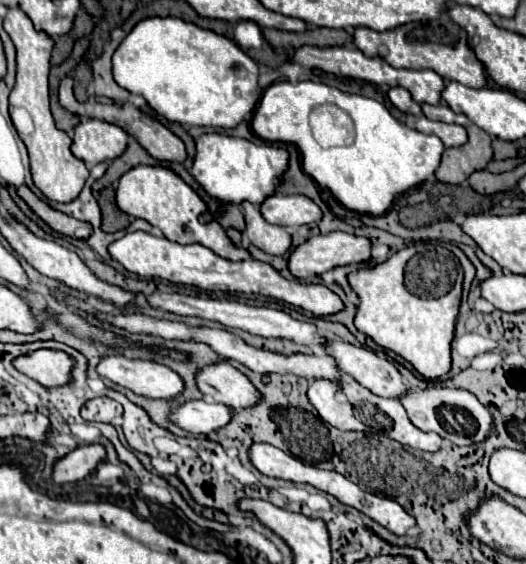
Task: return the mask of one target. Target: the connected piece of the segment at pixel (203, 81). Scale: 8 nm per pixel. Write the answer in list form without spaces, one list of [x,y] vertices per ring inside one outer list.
[[[144,18],[116,48],[114,80],[146,98],[162,118],[188,126],[236,128],[258,104],[258,66],[228,38],[180,18]]]

